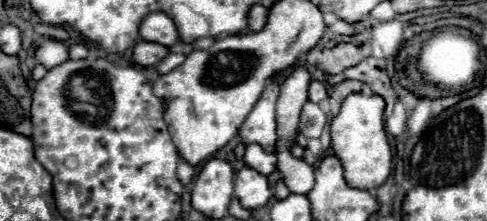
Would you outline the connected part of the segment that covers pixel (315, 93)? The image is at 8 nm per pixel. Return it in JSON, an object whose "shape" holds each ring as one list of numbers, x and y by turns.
{"shape":[[310,81,310,87,308,87,308,99,310,101,314,101,314,103,320,103,324,97,326,97,326,87,324,87,324,83,320,83,320,81]]}

